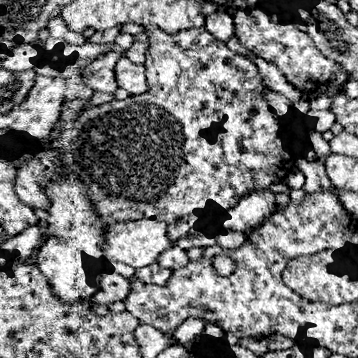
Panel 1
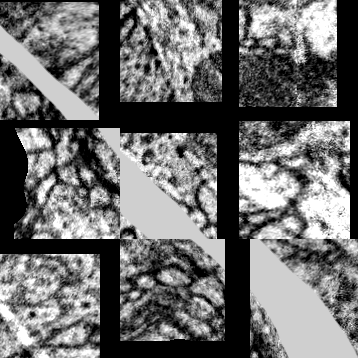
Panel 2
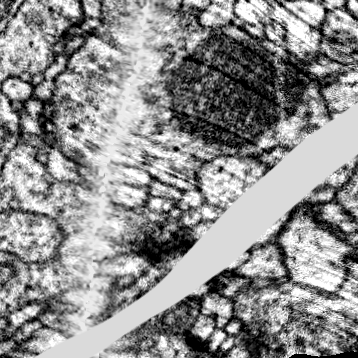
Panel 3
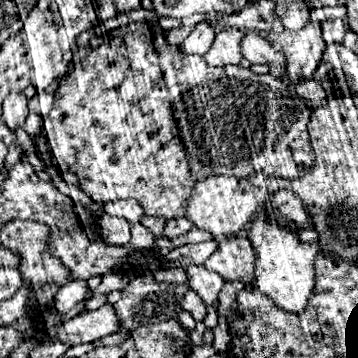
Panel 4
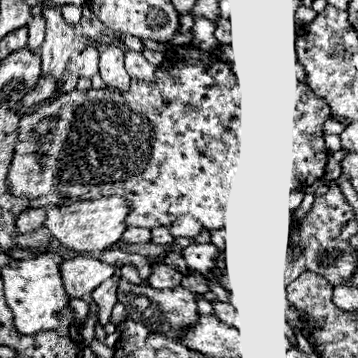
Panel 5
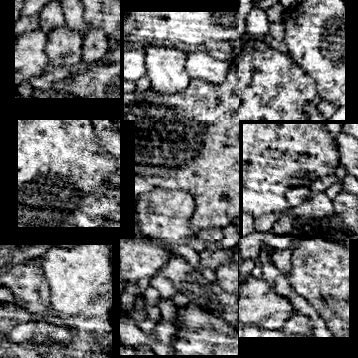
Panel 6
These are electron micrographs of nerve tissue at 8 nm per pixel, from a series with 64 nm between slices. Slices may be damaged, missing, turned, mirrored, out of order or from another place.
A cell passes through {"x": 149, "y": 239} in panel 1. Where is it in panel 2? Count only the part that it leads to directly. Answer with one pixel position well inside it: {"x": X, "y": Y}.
{"x": 251, "y": 188}

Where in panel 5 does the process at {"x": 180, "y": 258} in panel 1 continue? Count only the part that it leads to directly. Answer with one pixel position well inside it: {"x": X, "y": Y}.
{"x": 137, "y": 236}

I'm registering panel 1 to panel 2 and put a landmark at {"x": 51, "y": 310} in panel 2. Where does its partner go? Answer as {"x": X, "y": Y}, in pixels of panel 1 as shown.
{"x": 295, "y": 309}

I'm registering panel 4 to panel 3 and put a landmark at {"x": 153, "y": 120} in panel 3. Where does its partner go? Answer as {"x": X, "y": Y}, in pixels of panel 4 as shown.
{"x": 149, "y": 141}

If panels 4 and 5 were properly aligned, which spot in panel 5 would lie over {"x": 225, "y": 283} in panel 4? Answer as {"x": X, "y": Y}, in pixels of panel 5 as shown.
{"x": 92, "y": 294}

